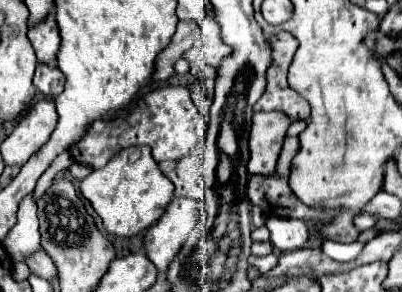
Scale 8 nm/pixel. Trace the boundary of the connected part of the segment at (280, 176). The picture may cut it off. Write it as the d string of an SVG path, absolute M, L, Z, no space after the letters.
M286 136L278 164L276 164L276 172L270 178L250 176L246 186L246 196L254 206L262 208L264 216L278 216L278 218L284 216L284 218L314 222L314 208L302 204L288 186L290 162L298 150L300 150L298 138Z

